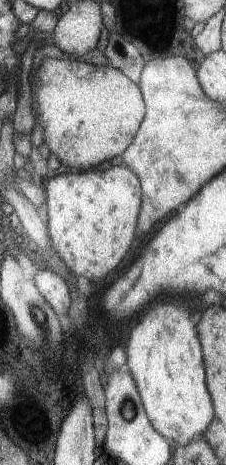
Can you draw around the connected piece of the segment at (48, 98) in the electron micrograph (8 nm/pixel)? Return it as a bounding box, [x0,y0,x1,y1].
[28,57,145,171]

